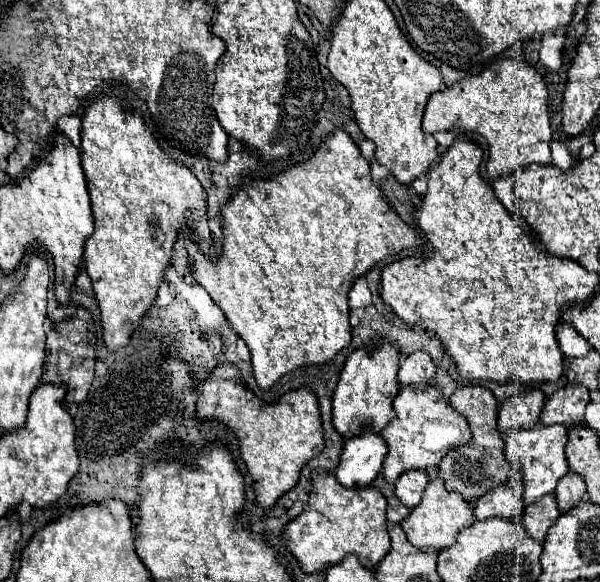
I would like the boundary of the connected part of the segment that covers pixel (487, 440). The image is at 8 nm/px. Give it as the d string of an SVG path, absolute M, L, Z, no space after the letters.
M464 386L464 388L456 388L456 392L450 396L450 406L468 420L472 430L472 440L464 446L450 450L442 458L438 466L438 478L444 482L446 490L458 492L462 498L466 498L466 502L474 504L486 492L494 490L496 486L502 486L508 480L508 472L510 472L510 462L504 456L504 440L496 426L498 402L494 394L482 386Z

